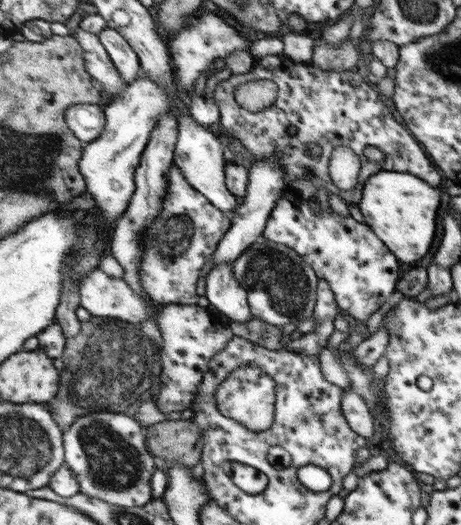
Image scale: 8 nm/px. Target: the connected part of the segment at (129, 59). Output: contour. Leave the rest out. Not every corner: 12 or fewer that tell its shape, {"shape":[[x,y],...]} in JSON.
{"shape":[[116,29],[100,35],[126,83],[143,65],[139,53]]}

